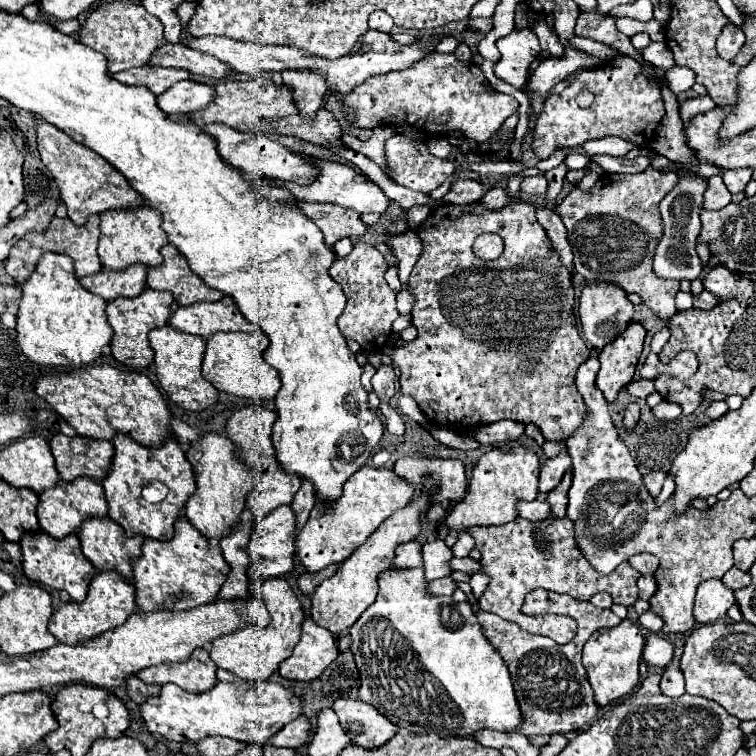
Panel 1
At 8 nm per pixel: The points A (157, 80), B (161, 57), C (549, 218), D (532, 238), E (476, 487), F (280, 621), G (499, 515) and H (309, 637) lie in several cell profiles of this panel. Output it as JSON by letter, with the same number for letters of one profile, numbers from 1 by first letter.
{"A":1,"B":2,"C":3,"D":4,"E":5,"F":6,"G":5,"H":7}

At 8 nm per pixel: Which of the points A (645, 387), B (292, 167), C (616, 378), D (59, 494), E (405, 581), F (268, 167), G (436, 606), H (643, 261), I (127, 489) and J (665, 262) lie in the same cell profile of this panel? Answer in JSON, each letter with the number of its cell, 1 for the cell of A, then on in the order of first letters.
{"A":1,"B":2,"C":3,"D":4,"E":5,"F":2,"G":5,"H":6,"I":7,"J":8}

